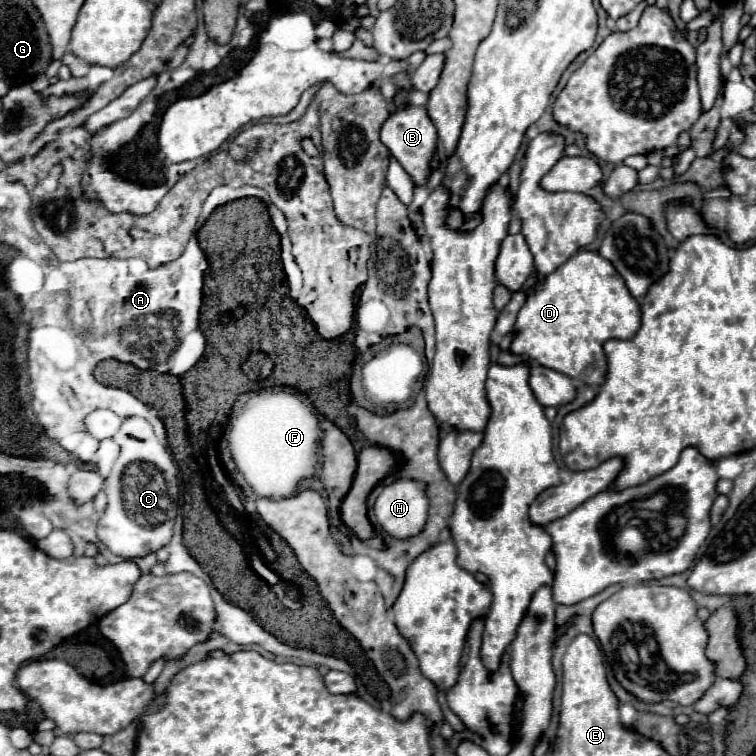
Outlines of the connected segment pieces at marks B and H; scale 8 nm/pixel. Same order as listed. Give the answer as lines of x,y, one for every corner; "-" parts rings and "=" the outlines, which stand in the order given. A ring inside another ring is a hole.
406,107
400,113
392,113
386,123
382,125
380,131
380,139
382,143
390,149
390,153
398,159
398,163
404,167
404,171
410,175
412,183
416,187
426,187
428,179
430,179
430,171
432,171
432,161
436,157
436,127
430,121
428,113
424,107
=
400,479
382,489
374,503
378,525
392,537
406,539
422,531
428,515
424,483

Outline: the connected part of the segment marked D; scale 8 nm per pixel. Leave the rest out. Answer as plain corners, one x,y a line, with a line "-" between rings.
578,251
556,271
546,275
544,283
526,297
514,329
518,335
510,351
598,387
606,381
604,341
632,339
640,329
640,305
632,293
628,293
620,273
616,273
600,253

